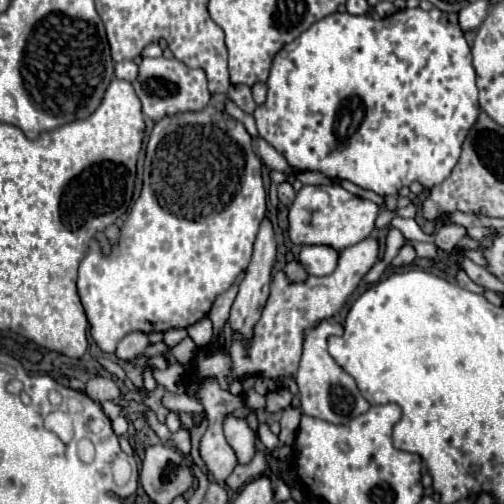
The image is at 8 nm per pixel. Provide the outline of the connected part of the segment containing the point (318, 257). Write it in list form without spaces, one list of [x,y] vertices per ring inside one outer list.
[[[306,245],[300,253],[300,263],[308,275],[328,275],[336,269],[338,251],[324,245]]]

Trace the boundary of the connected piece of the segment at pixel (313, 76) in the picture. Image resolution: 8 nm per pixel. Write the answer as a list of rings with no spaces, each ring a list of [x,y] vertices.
[[[400,9],[394,15],[372,19],[370,15],[350,15],[350,13],[332,13],[320,21],[316,21],[310,29],[306,29],[298,39],[292,43],[286,43],[274,57],[270,77],[266,81],[268,85],[268,97],[262,105],[256,107],[254,119],[258,125],[258,133],[264,141],[268,141],[278,153],[286,157],[286,161],[302,171],[318,171],[324,173],[330,179],[348,179],[356,183],[362,189],[374,191],[382,197],[386,195],[398,195],[398,191],[404,185],[412,185],[414,181],[420,181],[424,187],[434,187],[442,183],[452,169],[456,167],[462,143],[472,129],[472,125],[478,121],[480,105],[478,105],[478,87],[476,87],[476,71],[472,67],[472,53],[464,39],[464,31],[458,23],[456,13],[444,13],[440,9],[422,11],[416,9]]]

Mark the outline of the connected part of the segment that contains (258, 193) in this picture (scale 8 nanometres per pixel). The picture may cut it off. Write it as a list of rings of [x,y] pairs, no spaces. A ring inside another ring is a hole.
[[[208,107],[200,113],[182,113],[176,117],[164,117],[164,121],[158,121],[150,133],[148,139],[148,147],[146,147],[146,161],[144,161],[144,189],[142,189],[142,197],[132,205],[130,217],[126,219],[124,227],[120,229],[120,241],[116,247],[112,247],[112,253],[108,257],[104,257],[100,253],[100,245],[96,239],[92,239],[90,243],[90,251],[84,257],[84,261],[80,263],[80,271],[78,271],[78,293],[82,299],[82,305],[86,309],[88,315],[88,323],[90,323],[90,333],[94,337],[94,341],[98,343],[98,347],[106,353],[114,353],[118,341],[132,333],[132,331],[144,331],[144,333],[152,333],[152,331],[168,331],[174,327],[188,327],[196,321],[200,321],[202,317],[208,315],[214,299],[224,293],[236,279],[236,275],[248,267],[250,259],[252,259],[252,247],[260,229],[260,223],[266,215],[266,189],[264,189],[264,181],[262,181],[262,161],[258,159],[258,155],[252,149],[252,137],[248,135],[248,131],[244,129],[244,125],[230,117],[224,111],[218,111],[214,107]]]

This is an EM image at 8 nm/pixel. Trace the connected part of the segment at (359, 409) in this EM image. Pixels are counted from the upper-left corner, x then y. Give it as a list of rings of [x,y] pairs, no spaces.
[[[322,321],[316,329],[306,331],[304,353],[302,353],[298,373],[296,373],[296,383],[300,387],[302,413],[310,415],[310,417],[318,417],[318,419],[334,423],[334,425],[346,425],[350,419],[354,419],[370,409],[370,403],[360,395],[356,381],[348,373],[344,373],[342,367],[328,353],[328,337],[342,335],[342,333],[344,333],[344,329],[336,321]]]

